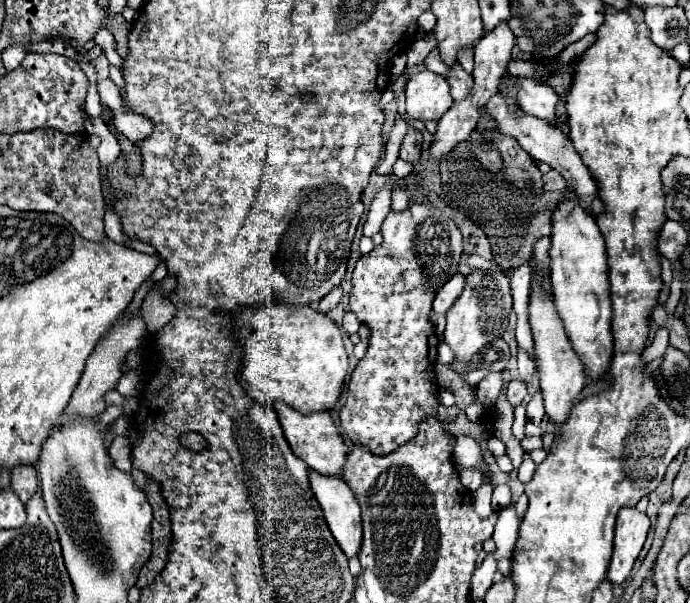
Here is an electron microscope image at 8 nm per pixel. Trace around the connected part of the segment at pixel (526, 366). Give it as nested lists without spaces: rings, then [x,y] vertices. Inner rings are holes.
[[[518,350],[518,372],[520,372],[520,378],[526,384],[530,384],[532,374],[534,374],[534,364],[532,364],[532,360],[522,350]]]

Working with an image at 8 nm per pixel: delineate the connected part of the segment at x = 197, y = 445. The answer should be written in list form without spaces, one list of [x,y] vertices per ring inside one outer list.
[[[184,432],[180,436],[180,444],[186,448],[186,450],[192,450],[192,452],[200,452],[206,448],[206,440],[198,434],[198,432]]]

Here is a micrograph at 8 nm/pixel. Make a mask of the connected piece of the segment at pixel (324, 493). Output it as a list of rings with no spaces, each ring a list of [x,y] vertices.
[[[310,470],[308,480],[310,480],[310,490],[320,504],[320,508],[324,512],[324,520],[326,520],[332,536],[336,538],[338,546],[342,548],[342,552],[348,558],[356,556],[360,550],[360,540],[362,540],[362,520],[360,520],[360,504],[358,504],[354,492],[348,488],[348,484],[340,476],[324,476],[316,470]]]

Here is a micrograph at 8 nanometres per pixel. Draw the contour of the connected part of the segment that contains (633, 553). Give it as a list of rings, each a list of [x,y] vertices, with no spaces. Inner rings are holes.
[[[622,508],[616,520],[616,536],[614,536],[614,552],[608,568],[608,580],[612,584],[622,584],[646,542],[646,534],[650,528],[650,518],[646,512],[636,508]]]

